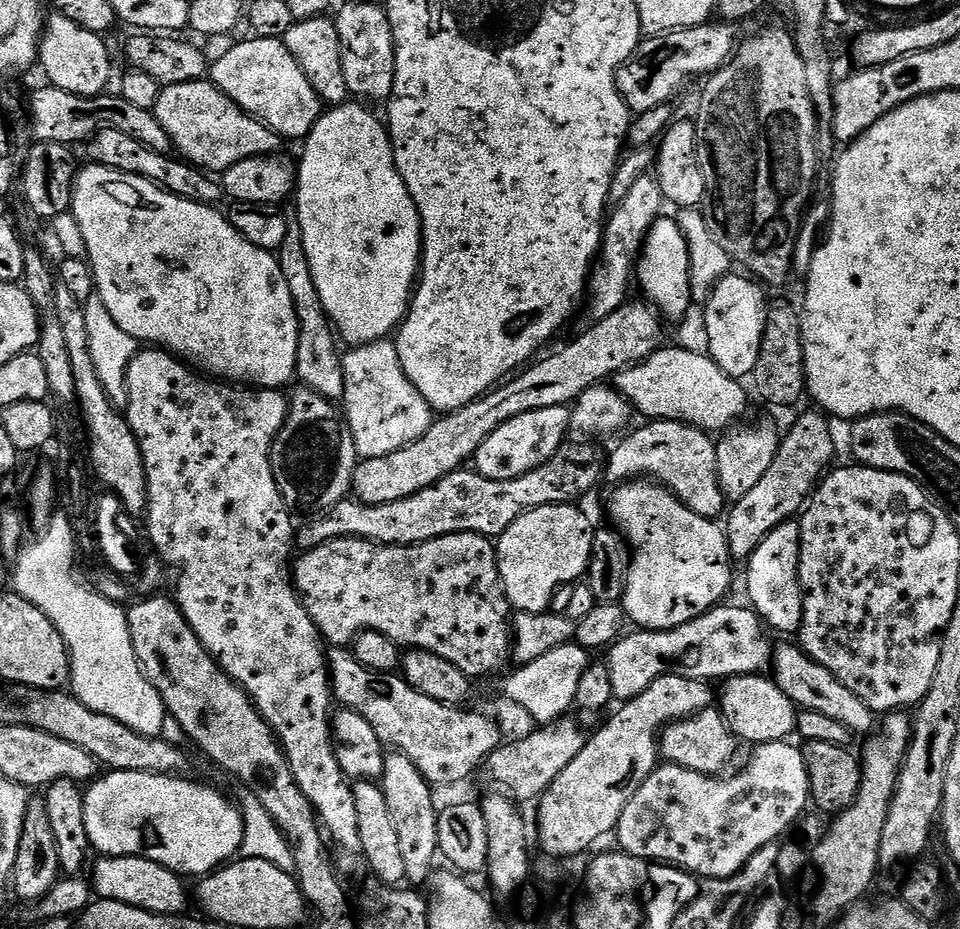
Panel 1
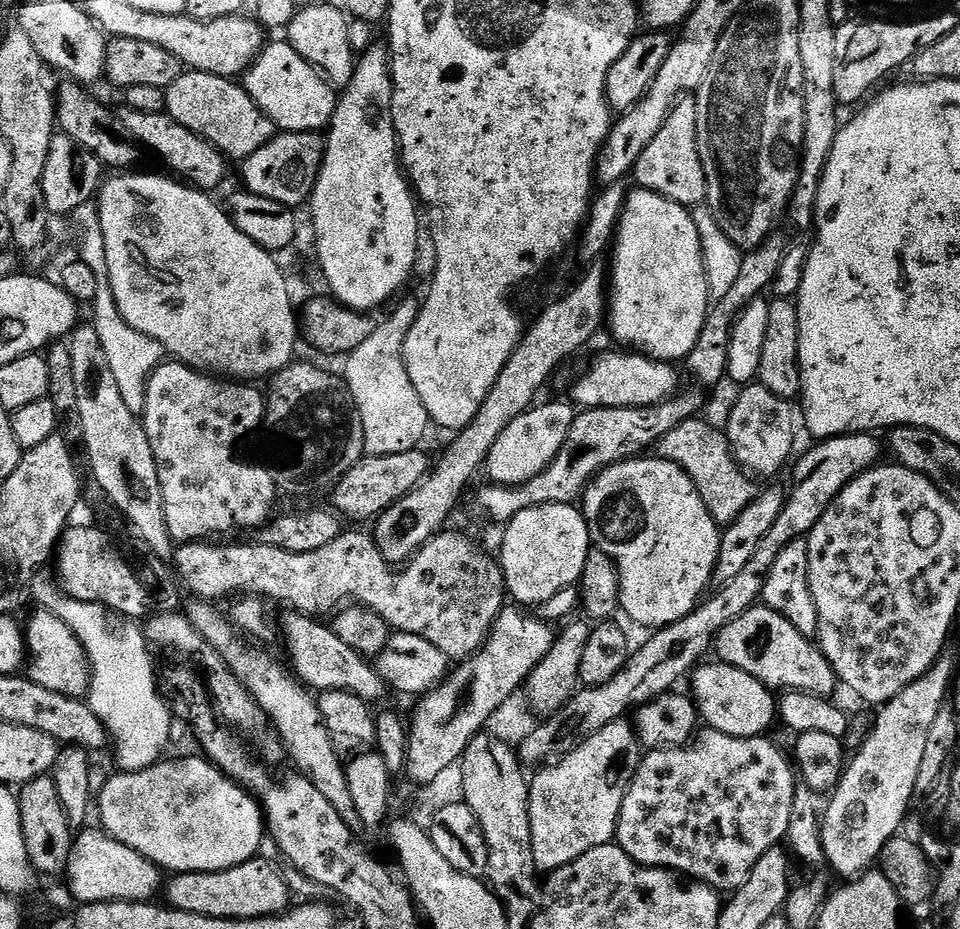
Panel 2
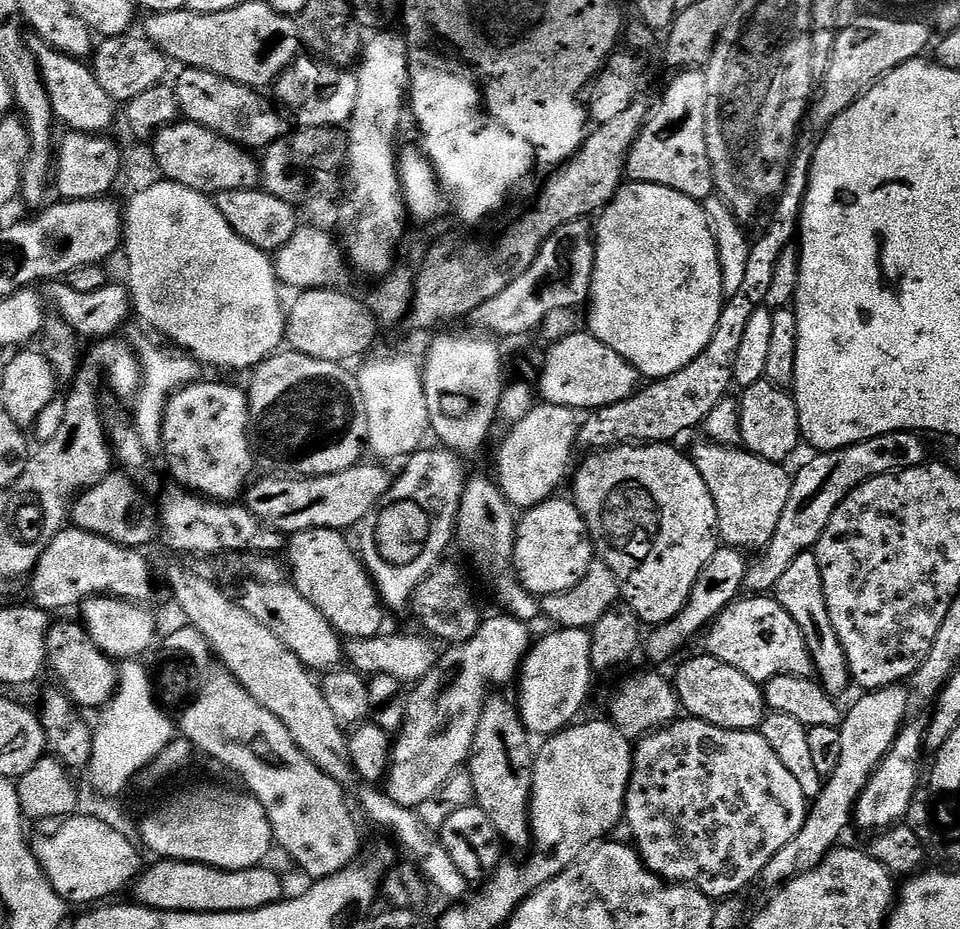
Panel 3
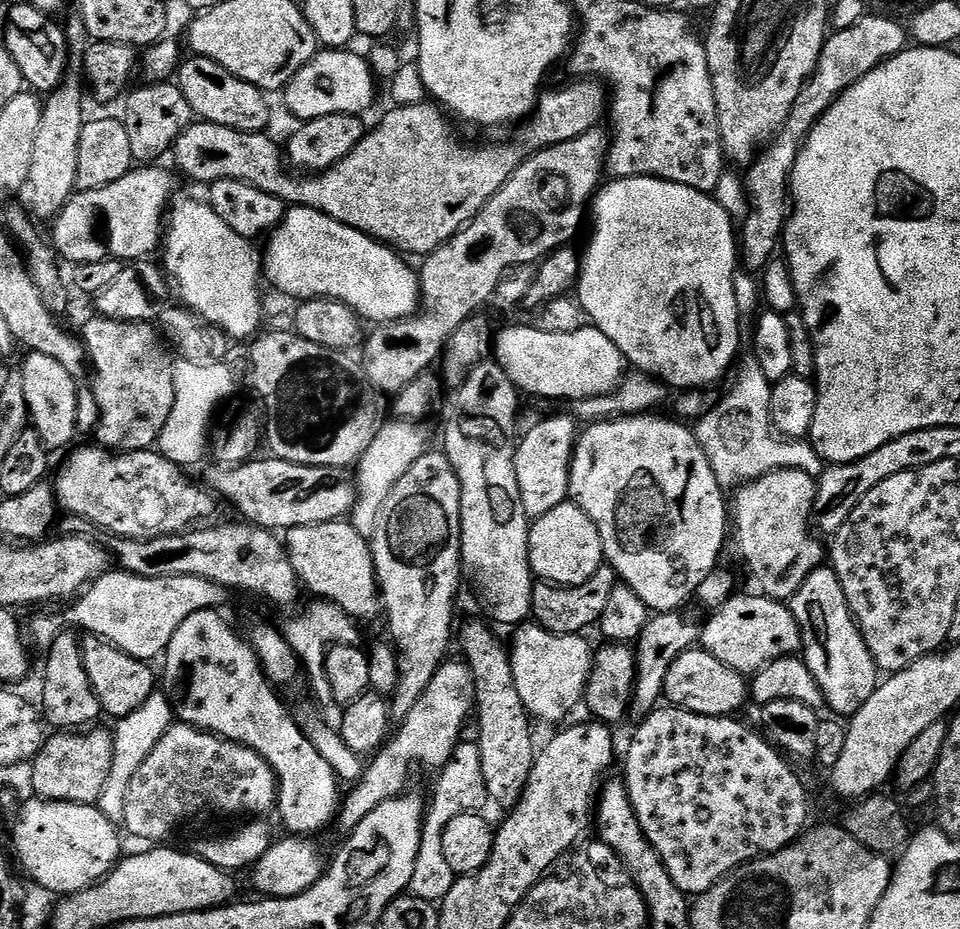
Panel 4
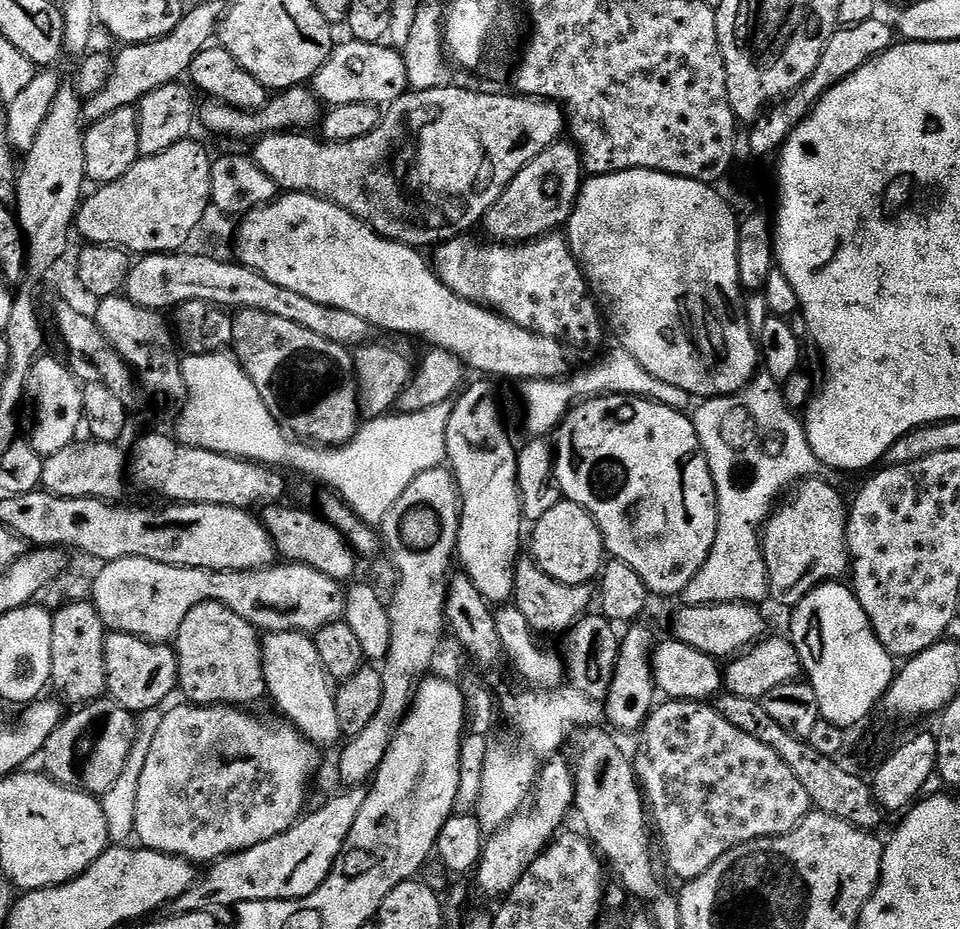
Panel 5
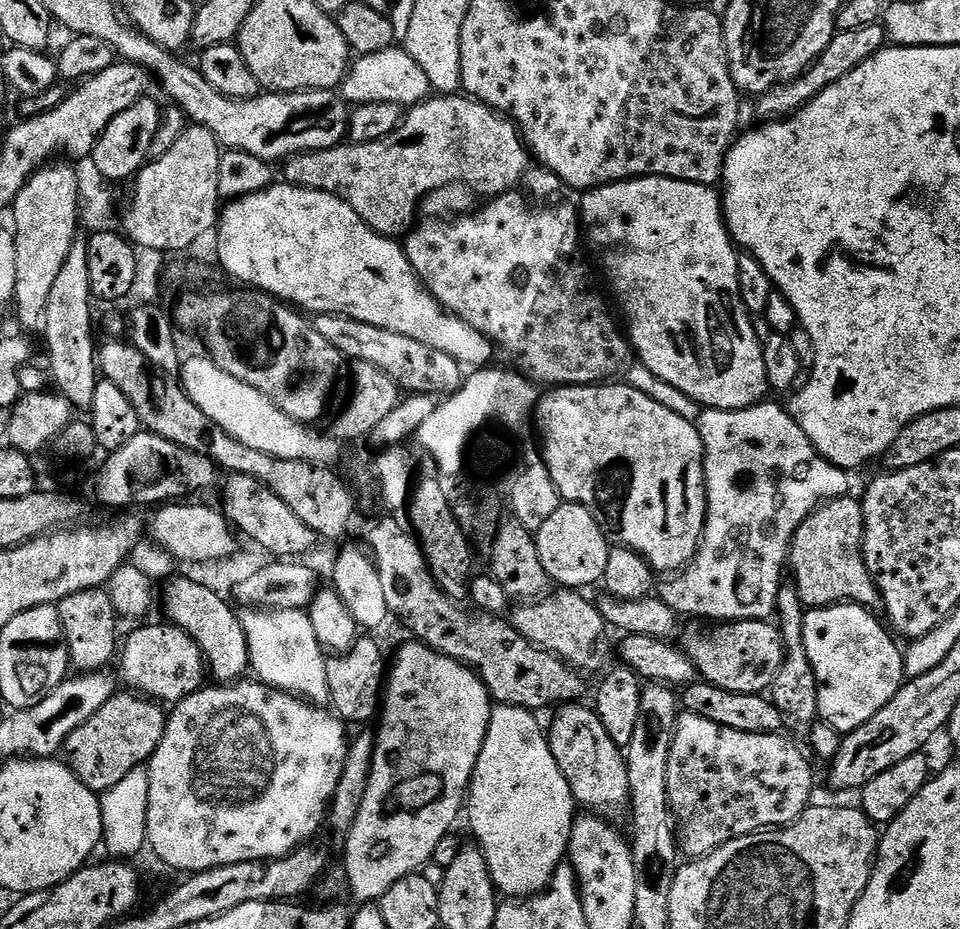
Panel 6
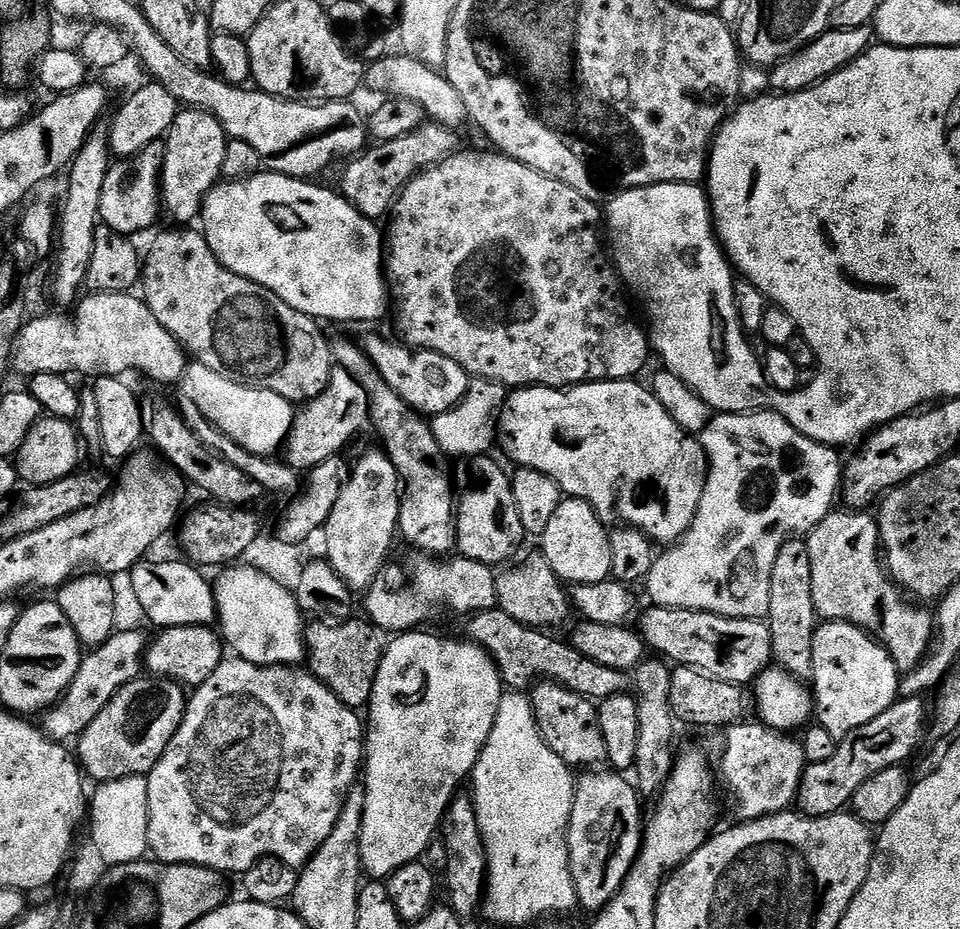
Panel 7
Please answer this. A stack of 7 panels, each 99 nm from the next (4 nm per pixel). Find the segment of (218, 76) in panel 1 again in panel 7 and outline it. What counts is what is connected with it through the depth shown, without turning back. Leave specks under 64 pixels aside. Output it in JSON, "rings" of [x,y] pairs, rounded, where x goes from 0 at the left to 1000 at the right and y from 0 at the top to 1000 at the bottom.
{"rings":[[[402,59],[394,66],[384,68],[381,73],[381,90],[382,94],[397,98],[404,105],[418,103],[427,105],[427,110],[435,110],[435,114],[440,114],[453,132],[460,133],[465,138],[478,139],[478,133],[489,128],[485,114],[481,110],[481,101],[473,97],[466,82],[427,59]]]}

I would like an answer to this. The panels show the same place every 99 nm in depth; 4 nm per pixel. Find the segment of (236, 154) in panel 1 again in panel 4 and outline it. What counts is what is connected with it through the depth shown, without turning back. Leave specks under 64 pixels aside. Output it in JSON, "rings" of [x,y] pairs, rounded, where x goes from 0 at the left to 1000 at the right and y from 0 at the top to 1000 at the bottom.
{"rings":[[[197,59],[186,70],[185,89],[194,110],[209,130],[218,129],[231,136],[240,136],[249,142],[275,142],[279,133],[279,108],[276,96],[266,95],[260,88],[248,84],[235,71],[218,60]]]}

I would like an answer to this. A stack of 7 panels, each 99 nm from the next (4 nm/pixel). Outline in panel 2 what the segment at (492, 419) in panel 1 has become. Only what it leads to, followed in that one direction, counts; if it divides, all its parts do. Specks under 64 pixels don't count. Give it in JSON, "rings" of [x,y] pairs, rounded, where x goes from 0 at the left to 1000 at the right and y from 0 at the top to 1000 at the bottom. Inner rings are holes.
{"rings":[[[430,484],[419,489],[398,489],[397,491],[378,490],[349,525],[345,526],[345,546],[359,561],[383,560],[391,561],[410,540],[415,540],[423,532],[430,530],[433,524],[446,516],[448,495],[442,484]],[[363,559],[363,560],[361,560]]]}

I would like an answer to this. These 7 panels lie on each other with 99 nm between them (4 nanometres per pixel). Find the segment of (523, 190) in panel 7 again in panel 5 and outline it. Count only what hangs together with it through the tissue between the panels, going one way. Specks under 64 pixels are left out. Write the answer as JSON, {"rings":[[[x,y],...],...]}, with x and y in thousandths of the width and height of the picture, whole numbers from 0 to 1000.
{"rings":[[[572,252],[560,258],[552,258],[549,263],[530,265],[520,260],[499,263],[491,258],[491,253],[476,254],[474,258],[464,258],[453,264],[448,276],[448,283],[454,297],[473,316],[492,327],[516,334],[526,344],[546,353],[561,362],[571,363],[576,367],[597,370],[600,375],[621,375],[631,362],[631,353],[627,348],[627,337],[615,313],[615,307],[608,292],[601,284],[596,266],[591,257],[583,252]]]}

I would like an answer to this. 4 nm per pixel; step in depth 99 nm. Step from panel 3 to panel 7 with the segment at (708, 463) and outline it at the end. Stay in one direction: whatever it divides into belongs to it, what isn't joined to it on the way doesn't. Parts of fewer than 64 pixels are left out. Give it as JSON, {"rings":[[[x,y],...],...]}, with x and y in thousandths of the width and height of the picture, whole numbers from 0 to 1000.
{"rings":[[[868,549],[854,565],[841,574],[850,662],[859,668],[879,667],[882,672],[892,672],[921,694],[939,724],[953,723],[973,692],[973,663],[963,656],[966,653],[947,645],[942,634],[925,619],[919,606],[917,565],[911,554],[904,554],[908,553],[900,549]]]}

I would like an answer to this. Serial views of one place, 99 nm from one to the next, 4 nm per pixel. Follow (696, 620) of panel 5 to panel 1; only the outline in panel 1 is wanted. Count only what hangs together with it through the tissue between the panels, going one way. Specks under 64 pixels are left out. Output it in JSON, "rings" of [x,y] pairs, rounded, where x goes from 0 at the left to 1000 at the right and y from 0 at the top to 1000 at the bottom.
{"rings":[[[828,692],[817,693],[807,699],[802,716],[803,727],[808,737],[823,751],[830,763],[848,769],[860,769],[860,773],[869,773],[869,777],[875,777],[889,790],[909,787],[908,766],[905,755],[892,745],[886,745],[865,721],[852,717],[850,713],[838,703],[838,699]]]}

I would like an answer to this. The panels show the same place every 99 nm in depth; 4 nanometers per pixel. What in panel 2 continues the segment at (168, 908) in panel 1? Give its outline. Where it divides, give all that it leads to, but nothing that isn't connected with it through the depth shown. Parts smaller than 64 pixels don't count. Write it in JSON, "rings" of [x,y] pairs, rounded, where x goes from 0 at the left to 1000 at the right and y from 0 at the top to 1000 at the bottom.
{"rings":[[[92,889],[86,892],[88,896],[78,901],[75,905],[75,918],[71,925],[71,933],[69,935],[69,954],[75,960],[76,970],[89,973],[149,973],[159,968],[158,963],[163,959],[168,959],[169,947],[167,952],[167,943],[169,936],[160,928],[156,928],[148,919],[144,919],[144,915],[135,915],[135,911],[131,911],[127,906],[123,906],[118,900],[114,900],[107,893],[101,893],[99,890]]]}

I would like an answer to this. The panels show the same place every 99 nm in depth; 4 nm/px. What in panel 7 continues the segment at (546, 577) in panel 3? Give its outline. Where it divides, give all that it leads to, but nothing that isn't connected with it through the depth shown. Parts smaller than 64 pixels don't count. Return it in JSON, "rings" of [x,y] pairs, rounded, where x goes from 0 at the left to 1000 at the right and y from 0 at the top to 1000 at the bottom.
{"rings":[[[595,536],[584,537],[581,549],[577,549],[577,558],[573,558],[573,566],[569,566],[566,577],[561,578],[565,597],[573,605],[573,614],[589,630],[614,629],[627,626],[638,619],[635,609],[635,573],[623,553],[608,538]]]}

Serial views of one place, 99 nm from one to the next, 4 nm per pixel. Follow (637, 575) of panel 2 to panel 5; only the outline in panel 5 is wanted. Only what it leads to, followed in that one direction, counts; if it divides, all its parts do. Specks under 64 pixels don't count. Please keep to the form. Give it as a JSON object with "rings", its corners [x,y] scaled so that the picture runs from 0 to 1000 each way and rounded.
{"rings":[[[624,426],[618,431],[609,431],[607,435],[601,435],[583,455],[579,471],[580,474],[577,474],[577,517],[586,537],[597,538],[602,545],[613,548],[613,552],[617,554],[627,575],[632,597],[636,602],[652,605],[652,609],[656,609],[656,614],[660,614],[660,618],[665,618],[665,622],[673,626],[675,636],[680,643],[707,643],[713,632],[727,618],[727,614],[731,614],[746,578],[746,524],[725,461],[721,456],[720,447],[714,446],[706,439],[683,435],[679,431],[670,431],[667,426]]]}

